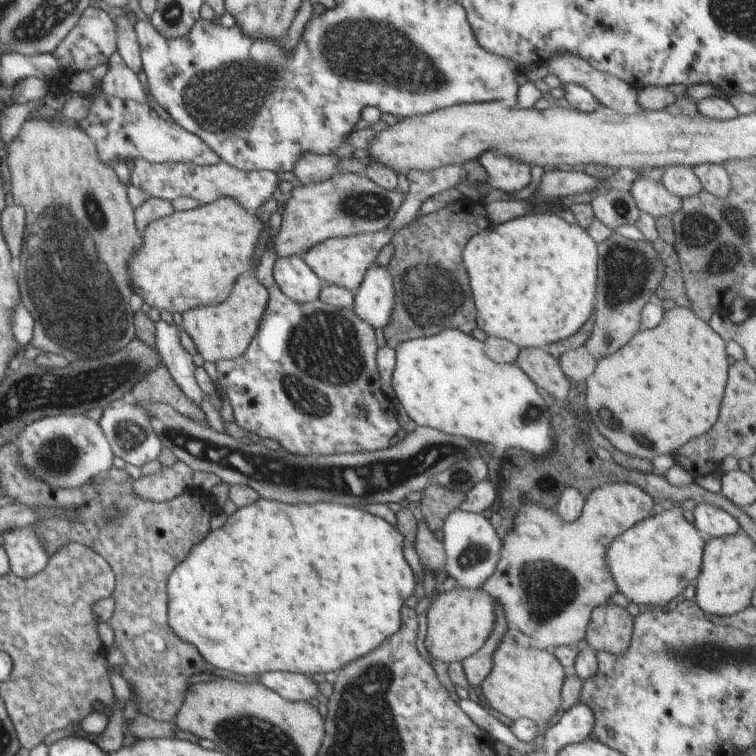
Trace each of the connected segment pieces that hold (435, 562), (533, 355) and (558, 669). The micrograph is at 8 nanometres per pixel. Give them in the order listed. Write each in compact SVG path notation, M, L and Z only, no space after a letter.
M424 519L418 524L418 530L413 546L419 556L420 564L424 568L428 568L430 574L434 576L439 572L446 573L446 568L444 568L446 566L446 552L444 552L442 541L434 536Z
M530 346L521 347L514 362L550 397L566 399L570 383L561 368L560 358L554 358L545 348Z
M507 633L503 636L494 656L490 674L482 682L482 691L488 708L502 718L504 726L526 718L537 727L541 721L551 721L560 708L560 696L567 670L553 648L530 646L528 640Z

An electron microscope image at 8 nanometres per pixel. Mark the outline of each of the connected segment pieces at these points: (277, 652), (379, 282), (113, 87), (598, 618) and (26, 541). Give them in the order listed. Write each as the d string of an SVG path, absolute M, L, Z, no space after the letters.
M260 497L256 502L249 504L248 506L239 507L234 514L227 516L226 522L221 528L216 530L209 530L206 534L206 538L196 544L190 549L188 556L184 558L182 562L172 571L172 574L168 577L167 582L167 598L168 598L168 624L172 626L173 632L188 644L196 646L203 659L208 663L208 669L216 668L218 670L228 670L234 674L243 676L252 676L252 674L264 674L264 672L272 672L272 670L286 670L286 672L300 673L306 675L313 675L316 672L338 672L343 666L350 664L352 660L363 657L365 654L371 653L372 650L376 650L386 638L390 638L393 634L400 630L401 614L400 610L404 606L404 600L414 592L414 576L411 568L409 567L406 559L404 559L403 548L405 538L383 518L376 517L370 514L370 512L360 507L354 507L350 505L334 504L334 502L320 502L320 504L282 504L282 502L276 502L276 500L270 500Z
M372 264L364 282L353 295L354 314L368 322L374 330L376 327L386 329L392 318L392 310L395 309L394 281L388 267Z
M118 51L110 56L107 64L108 69L100 82L100 88L105 95L149 105L150 92L140 83L136 72L128 68Z
M608 602L591 612L585 638L595 651L624 656L632 634L633 618L628 610Z
M32 527L10 530L3 537L3 547L8 555L11 573L18 578L35 577L51 560L51 554L42 546L42 538Z

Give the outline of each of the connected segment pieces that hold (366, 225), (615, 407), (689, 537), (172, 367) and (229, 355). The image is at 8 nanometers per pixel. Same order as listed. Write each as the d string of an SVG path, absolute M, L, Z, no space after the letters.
M334 172L328 180L294 187L289 195L290 200L281 216L281 228L272 236L270 244L279 257L301 256L325 240L386 229L407 194L399 189L386 190L374 184L366 174Z
M676 306L665 310L660 326L656 326L654 330L638 332L622 348L599 360L593 373L585 381L585 404L593 422L596 422L598 410L608 408L616 420L620 420L622 424L630 424L646 440L650 440L654 452L661 455L672 455L681 446L705 435L714 426L719 418L729 365L726 342L708 325L707 320L701 319L691 308Z
M675 504L670 510L649 515L608 546L608 570L620 594L626 595L630 603L666 607L698 580L706 538L682 512Z
M160 319L155 324L155 346L168 372L172 375L182 392L196 405L200 405L205 394L200 390L195 377L194 361L180 342L181 330L176 324L168 324Z
M254 274L242 275L224 302L188 309L182 314L183 332L194 341L197 353L210 362L234 360L242 356L259 329L268 304L268 290Z

